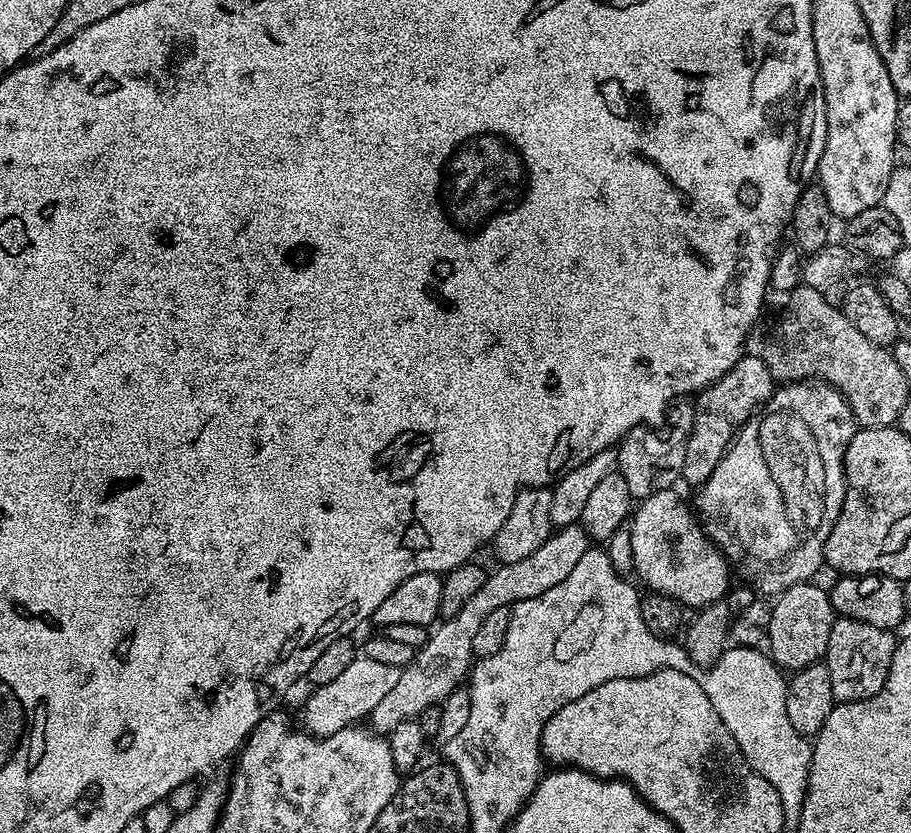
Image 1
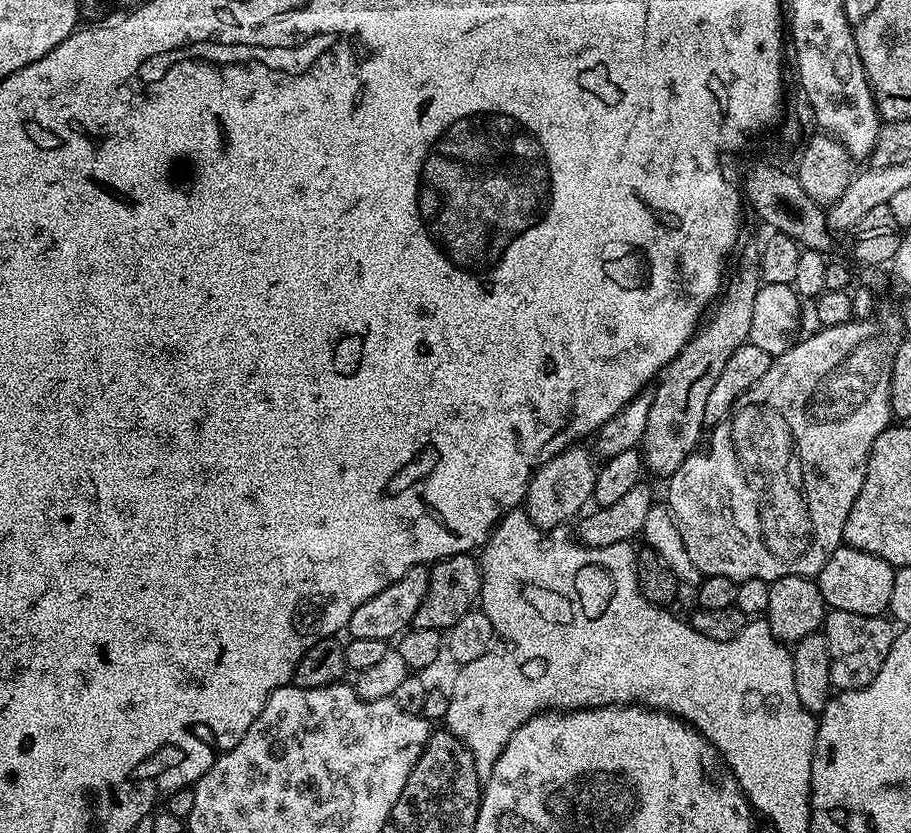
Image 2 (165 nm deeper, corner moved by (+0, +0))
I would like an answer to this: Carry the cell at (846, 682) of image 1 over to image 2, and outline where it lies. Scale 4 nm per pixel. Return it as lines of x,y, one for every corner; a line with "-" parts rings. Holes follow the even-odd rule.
832,610
825,615
822,631
830,650
833,689
841,692
858,690
870,686
870,682
878,678
878,670
882,670
882,662
886,662
886,654
890,654
894,639
894,624
891,619

